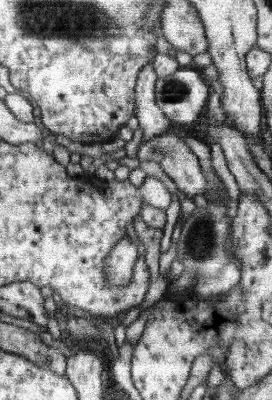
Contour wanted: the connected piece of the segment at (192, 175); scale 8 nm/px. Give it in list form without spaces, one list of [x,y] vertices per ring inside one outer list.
[[[178,128],[174,131],[142,142],[138,149],[138,161],[155,161],[165,171],[165,173],[176,183],[176,187],[187,193],[191,198],[201,193],[204,197],[211,193],[211,189],[206,181],[205,171],[203,170],[200,158],[186,144],[186,141],[178,135]]]

